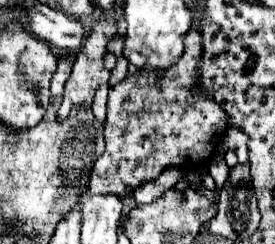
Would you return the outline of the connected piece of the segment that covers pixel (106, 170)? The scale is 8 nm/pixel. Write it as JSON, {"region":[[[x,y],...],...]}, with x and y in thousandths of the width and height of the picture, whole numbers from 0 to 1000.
{"region":[[[698,107],[676,139],[669,221],[655,246],[618,270],[604,295],[567,311],[560,287],[509,287],[509,303],[465,303],[444,336],[400,361],[393,385],[393,467],[378,508],[378,574],[385,623],[342,664],[327,697],[320,779],[327,795],[422,795],[436,811],[465,811],[502,779],[516,754],[567,738],[596,689],[640,680],[662,697],[713,697],[756,680],[785,639],[800,582],[829,533],[829,467],[778,418],[771,385],[727,361],[720,344],[720,246],[742,213],[735,139],[720,107]]]}

